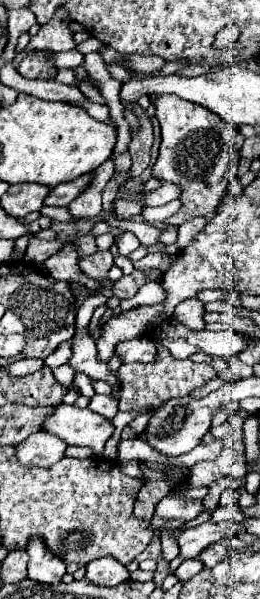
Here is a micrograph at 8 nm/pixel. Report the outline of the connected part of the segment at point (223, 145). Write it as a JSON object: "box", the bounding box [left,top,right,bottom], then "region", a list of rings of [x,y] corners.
{"box":[149,94,243,226],"region":[[[153,94],[149,98],[155,104],[155,110],[157,110],[155,116],[161,124],[161,138],[163,138],[161,148],[159,148],[159,158],[153,166],[153,176],[157,176],[161,182],[175,182],[183,190],[183,196],[181,196],[183,206],[179,208],[177,214],[173,214],[167,220],[167,224],[179,226],[195,216],[205,216],[205,214],[215,212],[217,204],[221,202],[221,194],[229,182],[229,180],[225,180],[227,178],[225,172],[229,170],[231,160],[237,156],[243,136],[239,134],[239,130],[235,126],[231,126],[229,122],[223,122],[223,118],[219,118],[219,114],[211,114],[211,110],[207,110],[203,106],[195,106],[193,102],[179,100],[175,94],[161,94],[161,96]]]}

